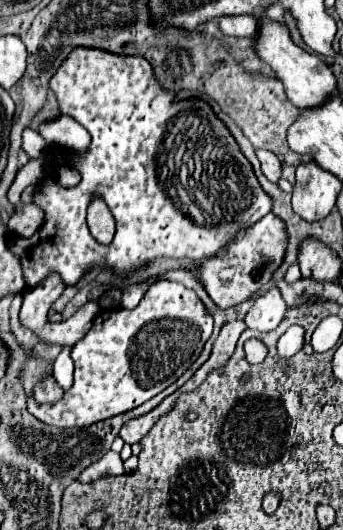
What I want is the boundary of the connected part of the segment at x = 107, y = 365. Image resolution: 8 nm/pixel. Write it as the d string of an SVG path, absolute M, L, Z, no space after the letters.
M156 280L148 284L148 290L142 302L128 310L128 308L114 308L104 310L94 318L92 330L72 346L72 360L74 360L74 386L64 394L64 398L52 406L40 406L34 398L28 398L28 410L42 422L58 428L82 428L94 422L112 418L116 414L128 412L158 392L174 384L200 356L206 340L212 336L212 316L206 312L200 298L188 290L186 286L170 280Z

